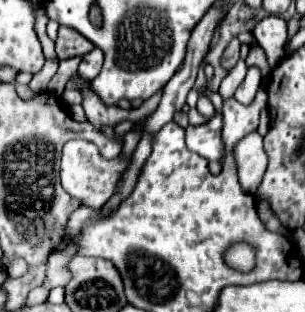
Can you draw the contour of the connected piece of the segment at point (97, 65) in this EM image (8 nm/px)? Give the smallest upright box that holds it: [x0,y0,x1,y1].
[78,48,104,80]

